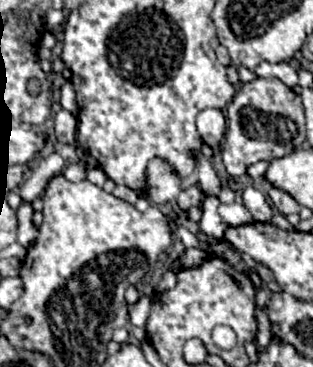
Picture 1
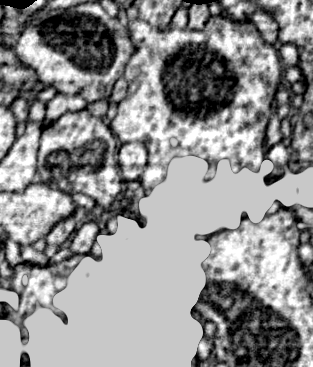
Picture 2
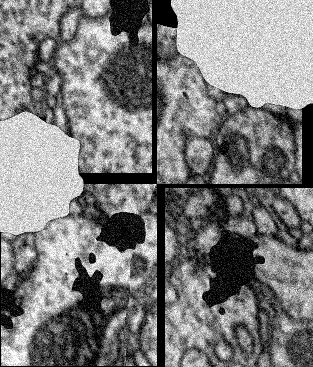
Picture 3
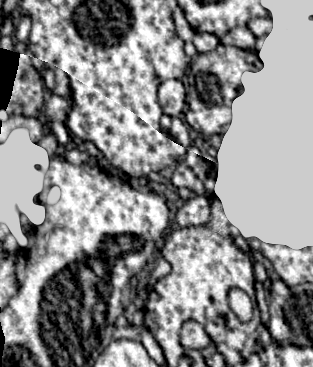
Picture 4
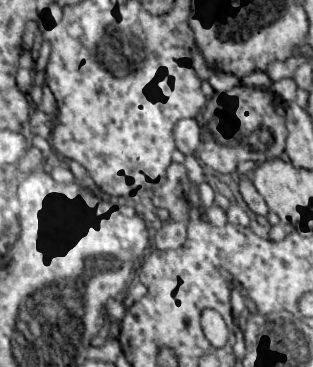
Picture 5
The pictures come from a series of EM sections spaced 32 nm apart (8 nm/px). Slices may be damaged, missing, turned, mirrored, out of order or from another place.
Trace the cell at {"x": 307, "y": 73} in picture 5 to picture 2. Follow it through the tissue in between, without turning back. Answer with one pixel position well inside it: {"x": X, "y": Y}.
{"x": 18, "y": 107}

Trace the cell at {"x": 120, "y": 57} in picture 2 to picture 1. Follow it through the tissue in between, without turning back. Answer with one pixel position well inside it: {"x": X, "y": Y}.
{"x": 263, "y": 17}

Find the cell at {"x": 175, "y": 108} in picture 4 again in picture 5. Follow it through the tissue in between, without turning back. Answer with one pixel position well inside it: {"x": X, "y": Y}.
{"x": 188, "y": 136}

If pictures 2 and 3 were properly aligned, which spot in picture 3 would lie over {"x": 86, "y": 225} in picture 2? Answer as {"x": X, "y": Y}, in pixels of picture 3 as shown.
{"x": 262, "y": 206}

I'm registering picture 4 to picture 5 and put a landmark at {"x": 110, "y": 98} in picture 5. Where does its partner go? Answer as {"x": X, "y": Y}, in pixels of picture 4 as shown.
{"x": 94, "y": 63}

